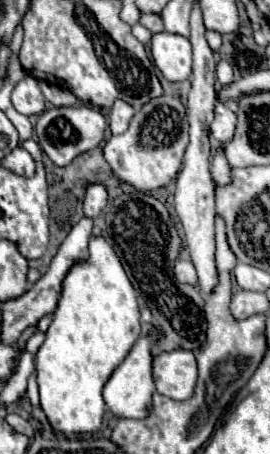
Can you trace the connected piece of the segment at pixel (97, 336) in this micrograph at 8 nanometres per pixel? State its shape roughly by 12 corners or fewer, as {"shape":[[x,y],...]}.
{"shape":[[110,244],[64,278],[36,354],[62,434],[102,426],[102,388],[140,338]]}

